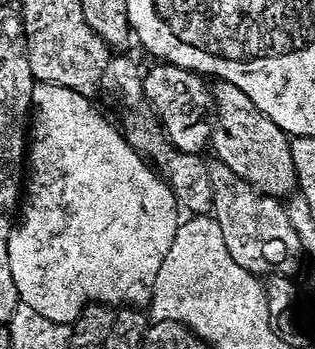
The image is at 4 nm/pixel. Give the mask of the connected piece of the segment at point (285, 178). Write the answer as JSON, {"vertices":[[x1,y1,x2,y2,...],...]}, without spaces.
{"vertices":[[218,81,215,86,216,124,212,138,213,156,246,180,251,187,262,194,277,199,284,198,285,193,295,192,299,173,294,169,290,137,268,115,264,115,236,87,227,81]]}

